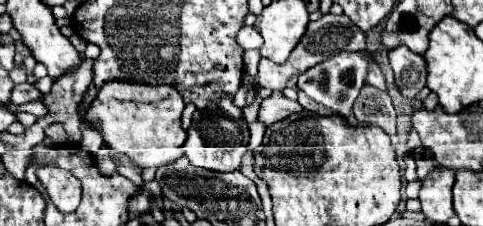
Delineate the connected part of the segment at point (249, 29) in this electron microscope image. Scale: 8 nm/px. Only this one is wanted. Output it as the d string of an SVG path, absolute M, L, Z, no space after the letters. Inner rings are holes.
M245 25L245 27L237 33L237 43L241 43L243 49L261 49L263 37L259 35L259 31L257 31L253 25Z

